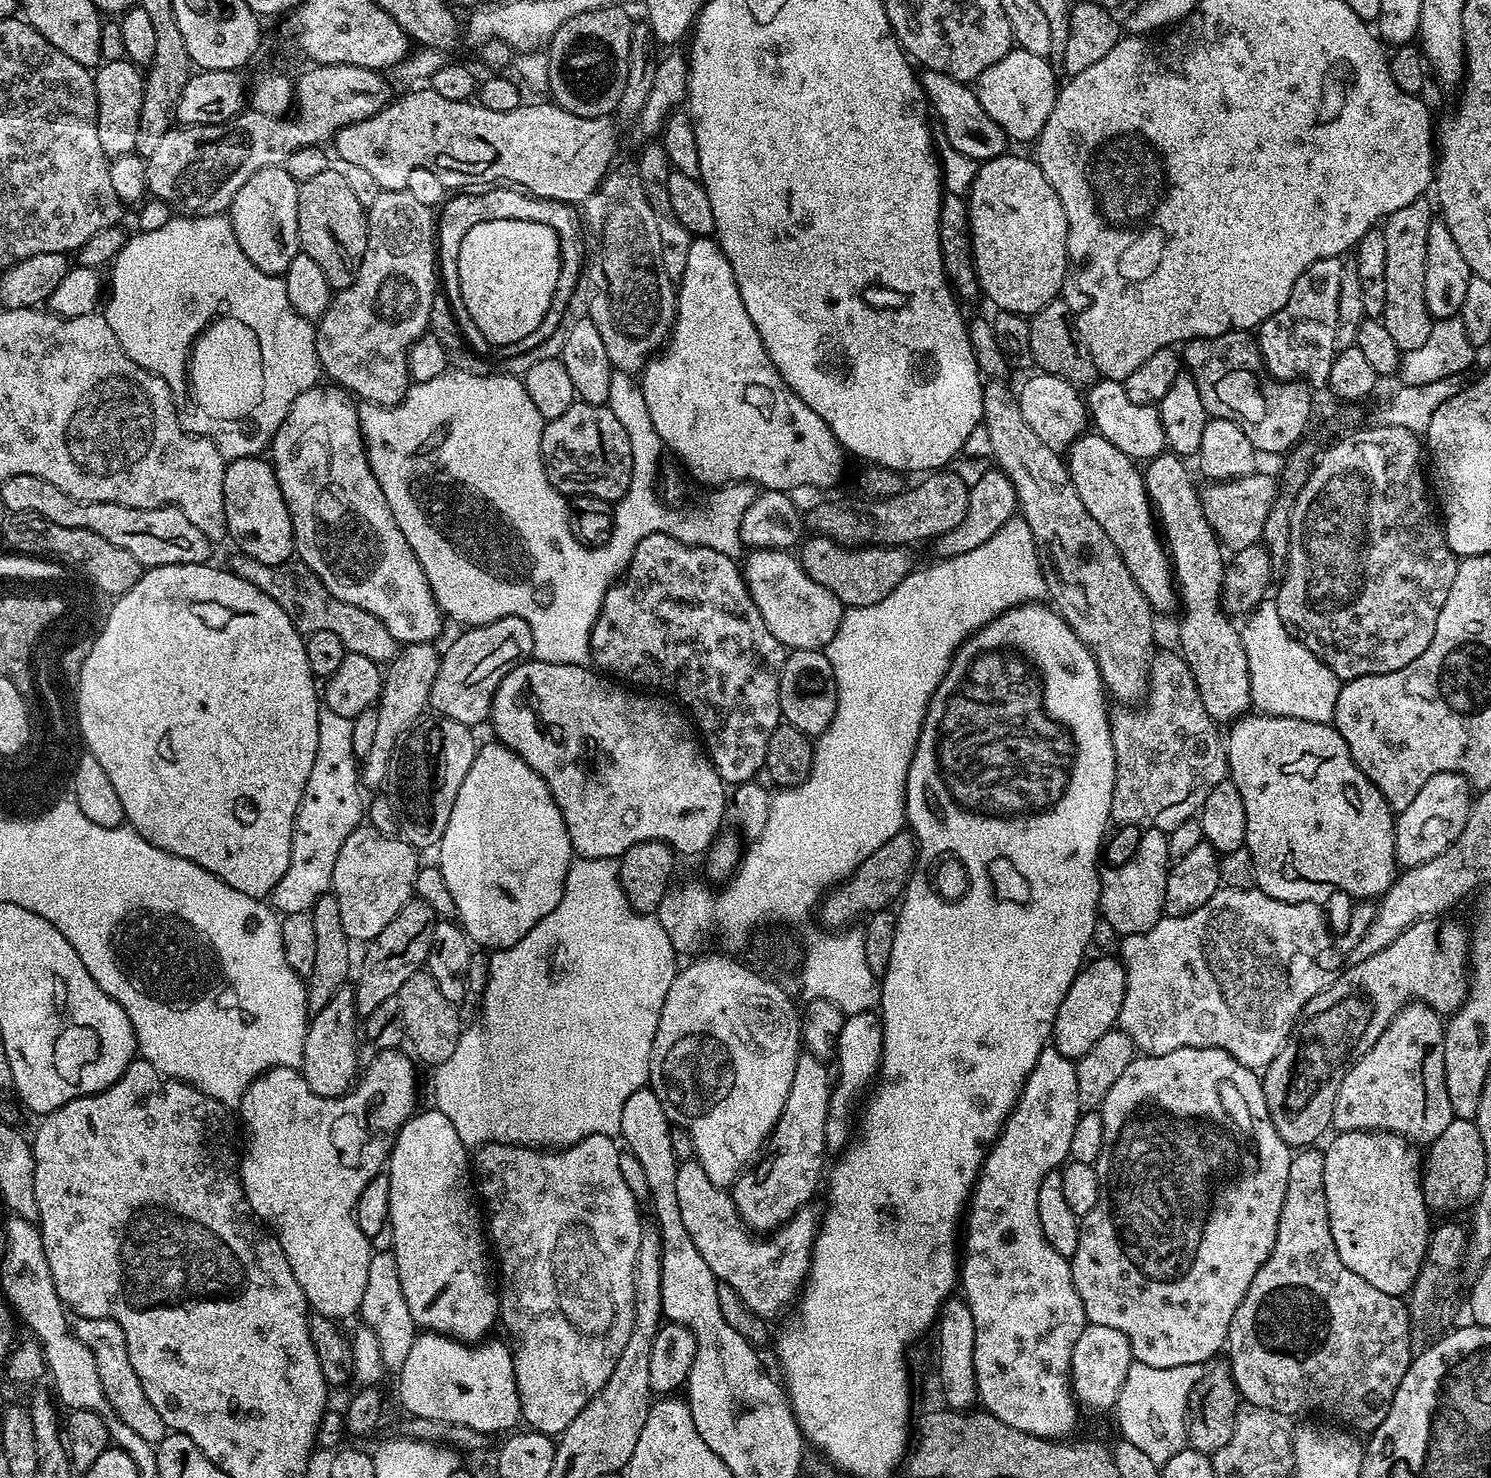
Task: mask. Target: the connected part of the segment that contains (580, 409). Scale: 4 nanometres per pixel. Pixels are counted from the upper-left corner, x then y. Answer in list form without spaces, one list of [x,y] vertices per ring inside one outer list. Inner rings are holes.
[[[578,400],[565,414],[544,425],[541,453],[548,481],[565,496],[600,497],[614,504],[625,496],[632,481],[633,451],[630,440],[607,405]]]

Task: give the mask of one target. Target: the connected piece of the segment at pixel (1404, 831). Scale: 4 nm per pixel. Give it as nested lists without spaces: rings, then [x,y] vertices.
[[[1439,772],[1418,790],[1414,802],[1396,816],[1396,859],[1404,868],[1413,868],[1430,858],[1438,858],[1462,834],[1468,811],[1472,808],[1474,789],[1457,772]]]

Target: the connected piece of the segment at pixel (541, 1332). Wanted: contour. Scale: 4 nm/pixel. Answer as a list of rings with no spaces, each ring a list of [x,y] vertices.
[[[594,1134],[582,1138],[577,1144],[570,1144],[567,1148],[559,1150],[526,1148],[522,1144],[482,1144],[475,1149],[470,1160],[479,1199],[488,1200],[488,1208],[492,1211],[492,1221],[487,1221],[486,1228],[490,1233],[490,1244],[494,1249],[495,1259],[496,1256],[500,1259],[498,1280],[502,1287],[499,1289],[499,1319],[508,1327],[507,1339],[510,1341],[514,1374],[518,1382],[522,1420],[529,1429],[545,1432],[553,1438],[559,1437],[560,1433],[566,1430],[566,1426],[570,1426],[570,1422],[578,1418],[578,1414],[585,1408],[588,1401],[594,1398],[594,1394],[598,1394],[598,1390],[606,1386],[606,1378],[610,1378],[614,1366],[618,1366],[618,1358],[626,1342],[630,1342],[630,1334],[634,1326],[636,1313],[634,1310],[634,1270],[638,1258],[642,1221],[640,1221],[640,1212],[636,1209],[638,1201],[630,1192],[625,1179],[622,1178],[621,1168],[618,1166],[621,1149],[618,1145],[616,1146],[616,1143],[613,1137]]]

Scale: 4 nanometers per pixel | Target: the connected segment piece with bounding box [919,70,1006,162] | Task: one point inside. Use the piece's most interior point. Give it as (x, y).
(971, 131)

